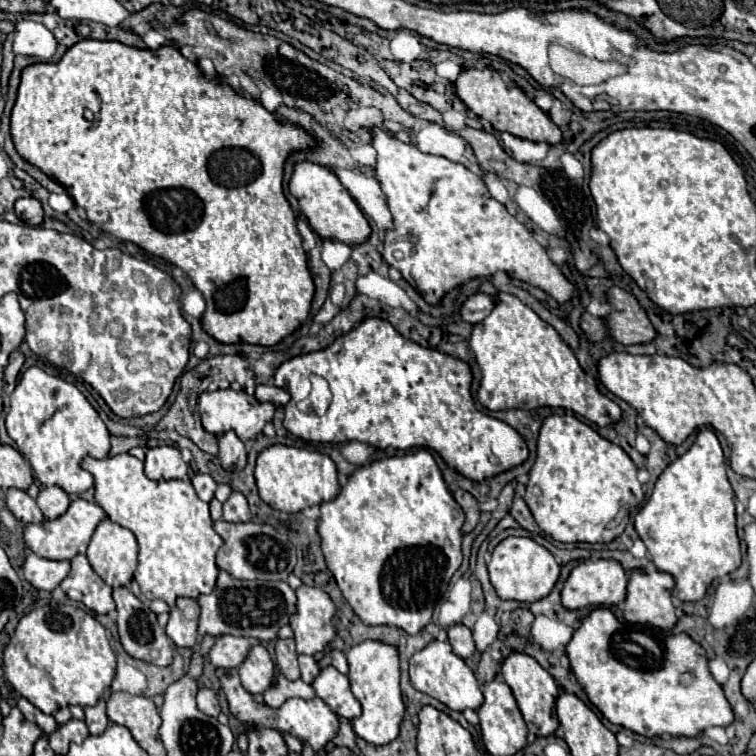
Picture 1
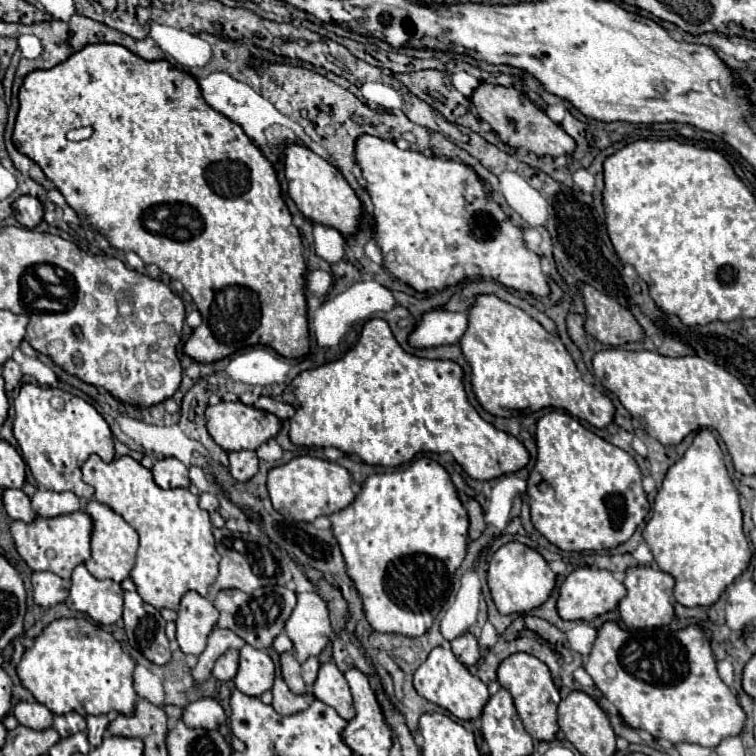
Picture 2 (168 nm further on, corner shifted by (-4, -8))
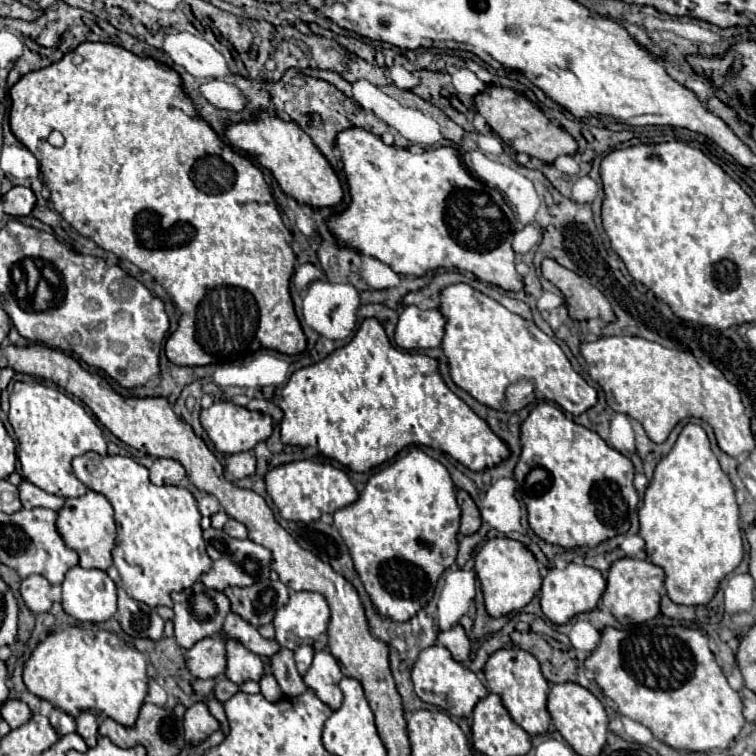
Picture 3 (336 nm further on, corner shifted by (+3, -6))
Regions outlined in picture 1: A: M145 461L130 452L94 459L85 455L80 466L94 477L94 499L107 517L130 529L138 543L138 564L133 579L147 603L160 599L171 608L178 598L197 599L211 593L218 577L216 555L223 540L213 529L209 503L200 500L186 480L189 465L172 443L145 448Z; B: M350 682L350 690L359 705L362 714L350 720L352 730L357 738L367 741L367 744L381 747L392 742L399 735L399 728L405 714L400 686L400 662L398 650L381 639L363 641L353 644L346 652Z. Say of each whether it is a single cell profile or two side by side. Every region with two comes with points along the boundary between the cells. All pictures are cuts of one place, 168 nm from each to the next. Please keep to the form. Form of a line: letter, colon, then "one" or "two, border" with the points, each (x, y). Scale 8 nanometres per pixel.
A: two, border (143, 462), (144, 472), (153, 480), (185, 479)
B: one

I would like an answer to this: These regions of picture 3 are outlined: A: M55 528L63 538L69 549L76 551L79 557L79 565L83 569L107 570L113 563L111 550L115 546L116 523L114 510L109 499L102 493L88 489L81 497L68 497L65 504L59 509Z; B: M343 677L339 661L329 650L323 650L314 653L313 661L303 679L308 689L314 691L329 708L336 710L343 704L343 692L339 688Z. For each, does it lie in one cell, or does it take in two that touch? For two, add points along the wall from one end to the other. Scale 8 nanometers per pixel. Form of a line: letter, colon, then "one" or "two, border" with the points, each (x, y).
A: one
B: one

